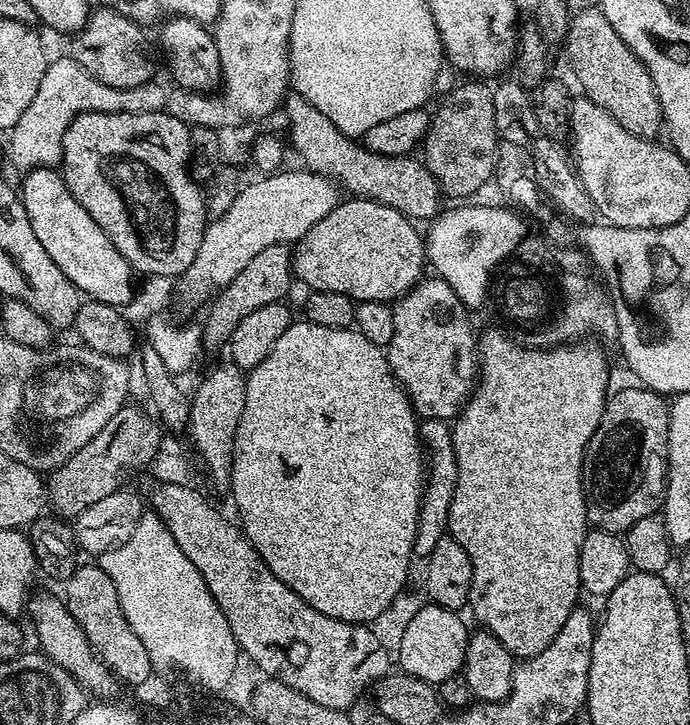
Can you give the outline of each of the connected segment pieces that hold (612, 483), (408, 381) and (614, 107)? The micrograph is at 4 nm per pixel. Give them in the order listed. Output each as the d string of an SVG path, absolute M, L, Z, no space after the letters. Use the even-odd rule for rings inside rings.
M635 387L609 395L602 422L584 455L586 514L589 525L602 532L627 533L638 518L657 515L664 502L669 405L661 393ZM592 512L600 512L600 516L589 516Z
M439 278L421 279L405 296L392 304L394 330L386 349L388 365L396 381L404 388L408 401L416 411L417 417L425 421L451 421L460 415L468 402L470 390L478 383L478 336L472 333L470 310L454 294L445 280Z
M595 6L584 8L581 12L573 11L568 22L567 44L568 60L572 63L572 72L576 75L581 90L584 91L581 93L602 106L602 110L606 110L606 114L610 114L610 118L614 118L614 122L622 126L622 130L630 130L630 134L644 140L656 140L664 126L664 115L658 102L658 94L654 90L654 82L648 73L648 66L636 57L634 50L630 50L626 42L622 42L622 38L618 38L618 30L614 30L614 26L606 22L606 14L602 14Z

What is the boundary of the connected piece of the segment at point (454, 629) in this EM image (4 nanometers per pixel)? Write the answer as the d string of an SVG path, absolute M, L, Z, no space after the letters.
M431 602L425 605L409 618L400 636L400 664L407 675L438 686L463 669L470 628L464 625L460 612L451 612Z

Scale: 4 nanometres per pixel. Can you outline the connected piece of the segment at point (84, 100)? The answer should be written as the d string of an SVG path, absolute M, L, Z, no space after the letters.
M71 55L49 59L37 94L7 133L8 156L21 173L34 168L56 168L64 158L64 135L76 116L83 112L158 112L165 107L167 96L166 88L158 82L118 89L100 82Z

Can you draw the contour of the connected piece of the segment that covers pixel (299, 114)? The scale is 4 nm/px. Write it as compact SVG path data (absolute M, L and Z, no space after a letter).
M299 94L289 95L284 100L282 112L288 115L288 136L297 154L304 159L303 167L307 171L328 177L333 184L353 197L377 200L416 222L431 221L441 211L440 187L423 159L416 157L415 160L412 154L383 156L371 152L363 143L342 134L342 130L338 130L338 126L334 126L334 122L322 114L322 110L315 108L305 96Z

